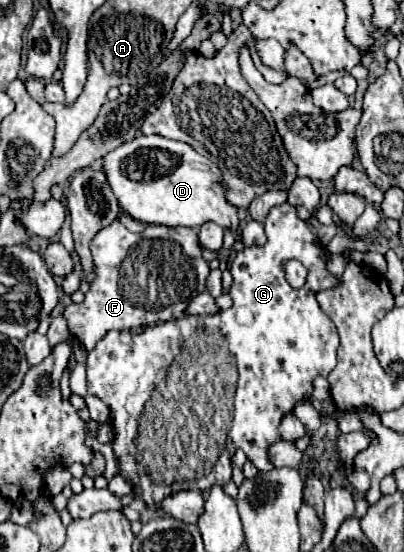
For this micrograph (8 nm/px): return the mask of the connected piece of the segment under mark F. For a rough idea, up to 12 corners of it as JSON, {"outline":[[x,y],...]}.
{"outline":[[115,219],[63,313],[87,351],[179,319],[209,265],[189,227]]}

